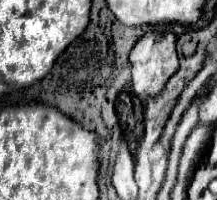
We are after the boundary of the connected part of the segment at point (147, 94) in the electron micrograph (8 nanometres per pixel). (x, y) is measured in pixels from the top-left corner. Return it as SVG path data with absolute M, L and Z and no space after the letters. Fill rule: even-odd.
M145 34L129 54L133 66L133 94L147 104L151 96L159 96L167 80L179 70L173 34Z

